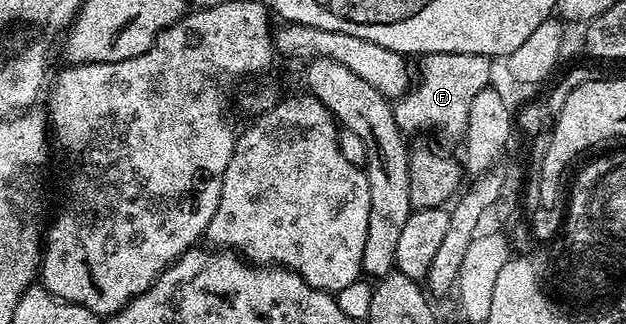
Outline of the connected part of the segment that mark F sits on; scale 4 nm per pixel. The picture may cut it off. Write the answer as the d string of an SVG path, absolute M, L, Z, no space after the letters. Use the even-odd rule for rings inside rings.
M431 52L420 57L421 73L416 73L415 83L409 91L392 105L393 117L405 134L430 128L433 132L464 133L467 114L475 94L486 91L489 84L490 57L458 52Z

